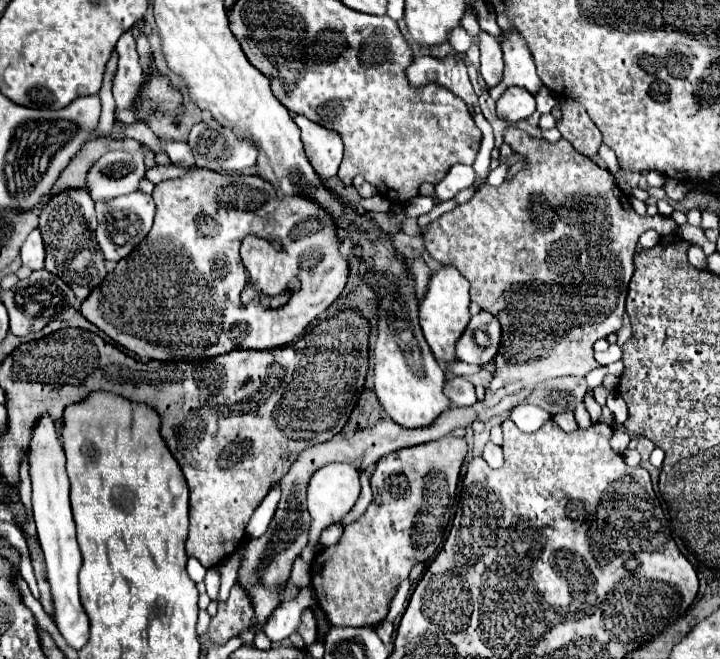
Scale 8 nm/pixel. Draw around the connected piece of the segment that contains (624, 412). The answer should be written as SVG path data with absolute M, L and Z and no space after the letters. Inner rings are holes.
M609 394L609 398L606 399L606 406L611 408L611 412L614 414L615 423L624 424L628 418L628 408L621 396L617 394Z

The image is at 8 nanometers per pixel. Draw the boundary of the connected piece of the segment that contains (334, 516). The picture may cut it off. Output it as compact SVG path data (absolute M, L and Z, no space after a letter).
M335 462L335 464L327 464L319 472L315 472L315 476L311 478L309 488L307 488L307 508L309 508L309 514L313 518L313 528L311 528L311 534L309 534L309 542L301 552L301 557L305 562L312 563L315 557L315 540L321 536L321 532L327 526L339 522L355 506L355 502L359 498L359 492L361 492L359 470L355 466L351 466L351 464Z

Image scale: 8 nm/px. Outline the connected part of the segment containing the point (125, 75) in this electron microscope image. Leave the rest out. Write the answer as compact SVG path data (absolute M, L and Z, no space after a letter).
M125 32L115 46L119 54L119 68L113 80L113 96L117 108L131 108L137 98L137 90L143 80L143 68L139 64L139 54L135 46L135 38L131 32Z

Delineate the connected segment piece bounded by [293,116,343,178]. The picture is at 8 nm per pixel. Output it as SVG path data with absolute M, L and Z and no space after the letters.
M293 116L293 122L301 130L301 142L313 170L321 178L337 176L337 168L343 158L343 142L339 134L311 122L305 116Z

